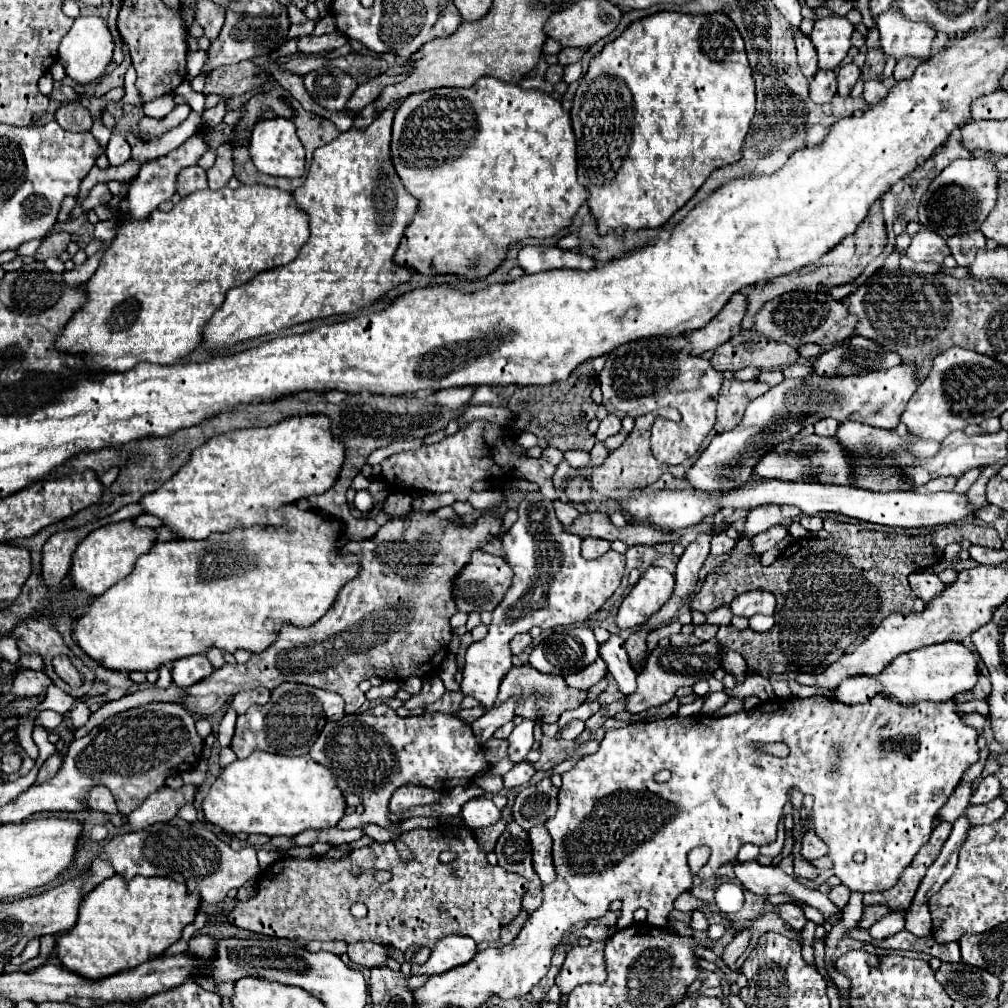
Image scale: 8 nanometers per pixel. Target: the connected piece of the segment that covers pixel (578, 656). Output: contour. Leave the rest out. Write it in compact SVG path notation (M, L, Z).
M553 628L553 632L533 648L529 664L539 672L565 676L593 664L599 658L597 646L591 628Z

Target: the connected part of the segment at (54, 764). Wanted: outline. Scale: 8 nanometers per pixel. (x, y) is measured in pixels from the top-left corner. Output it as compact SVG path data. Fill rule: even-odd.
M51 754L51 756L49 756L45 762L43 762L43 766L39 768L37 782L45 782L45 780L53 778L53 776L57 774L57 770L59 770L61 762L63 762L63 756L61 756L61 754Z

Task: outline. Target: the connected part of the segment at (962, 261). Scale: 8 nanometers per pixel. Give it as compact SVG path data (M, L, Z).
M969 232L969 234L961 234L961 236L951 236L947 240L953 258L957 260L959 266L969 266L969 262L973 262L973 254L979 248L985 248L985 236L981 232Z

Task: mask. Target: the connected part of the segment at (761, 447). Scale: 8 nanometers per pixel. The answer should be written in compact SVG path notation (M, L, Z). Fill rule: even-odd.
M905 364L863 376L805 376L783 380L767 394L755 398L747 406L743 420L733 430L717 434L713 438L709 448L687 472L685 480L699 490L729 490L729 486L741 486L741 482L747 482L751 478L751 470L761 458L759 454L773 448L781 440L795 436L807 424L815 424L823 418L835 418L837 422L855 420L861 424L891 430L899 424L899 414L915 390L915 366Z

